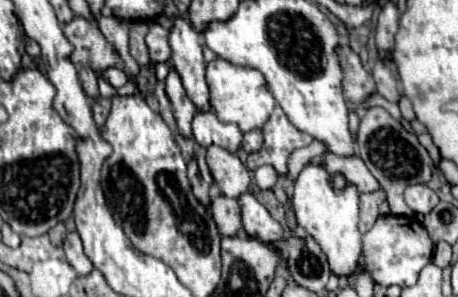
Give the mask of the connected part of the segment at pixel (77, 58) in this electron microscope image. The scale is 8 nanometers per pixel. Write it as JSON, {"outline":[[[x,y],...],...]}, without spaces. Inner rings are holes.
{"outline":[[[74,17],[64,25],[64,37],[74,45],[70,61],[74,65],[88,65],[94,71],[106,71],[118,65],[118,53],[106,37],[100,33],[96,23],[86,23],[86,19]]]}

